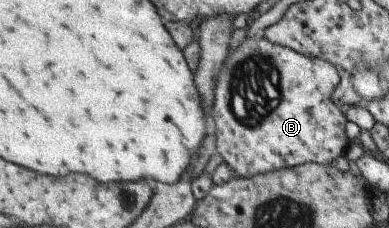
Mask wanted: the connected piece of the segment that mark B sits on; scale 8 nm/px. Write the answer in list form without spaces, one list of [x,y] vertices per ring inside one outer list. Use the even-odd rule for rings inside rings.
[[[262,34],[255,38],[242,42],[238,48],[233,48],[225,61],[218,87],[216,90],[214,109],[211,114],[211,129],[215,131],[217,140],[217,151],[223,160],[234,170],[235,175],[242,179],[248,179],[257,175],[267,175],[273,171],[284,170],[289,167],[296,167],[307,163],[319,163],[329,165],[335,158],[343,156],[350,142],[347,140],[347,118],[341,112],[341,107],[333,100],[332,94],[340,86],[340,74],[334,64],[323,59],[313,59],[295,52],[293,49],[276,45],[268,41]]]

